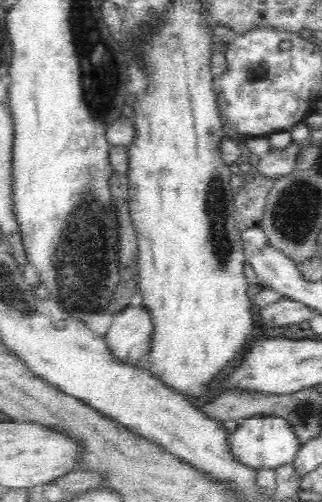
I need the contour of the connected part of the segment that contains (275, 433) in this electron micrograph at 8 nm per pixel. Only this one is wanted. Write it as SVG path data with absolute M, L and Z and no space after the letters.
M255 416L243 419L238 422L235 432L229 434L229 446L231 446L235 460L257 471L275 470L281 465L292 463L302 444L297 434L291 429L289 422L277 416Z

